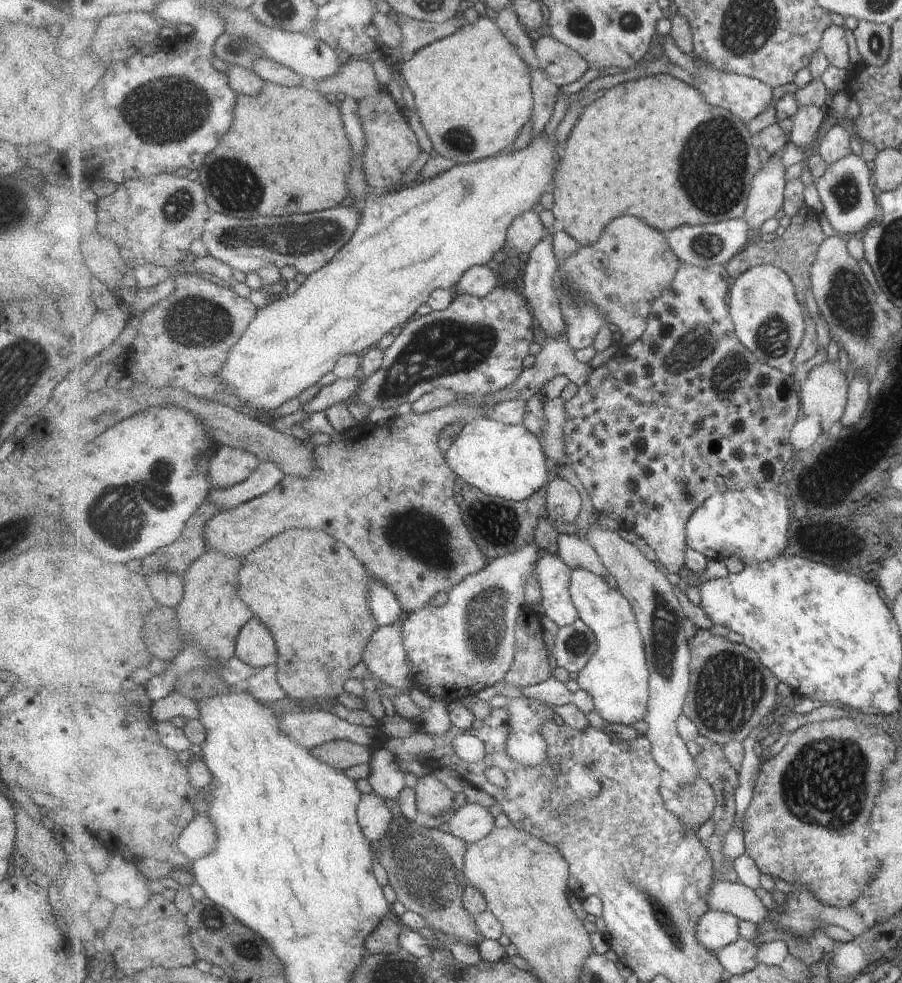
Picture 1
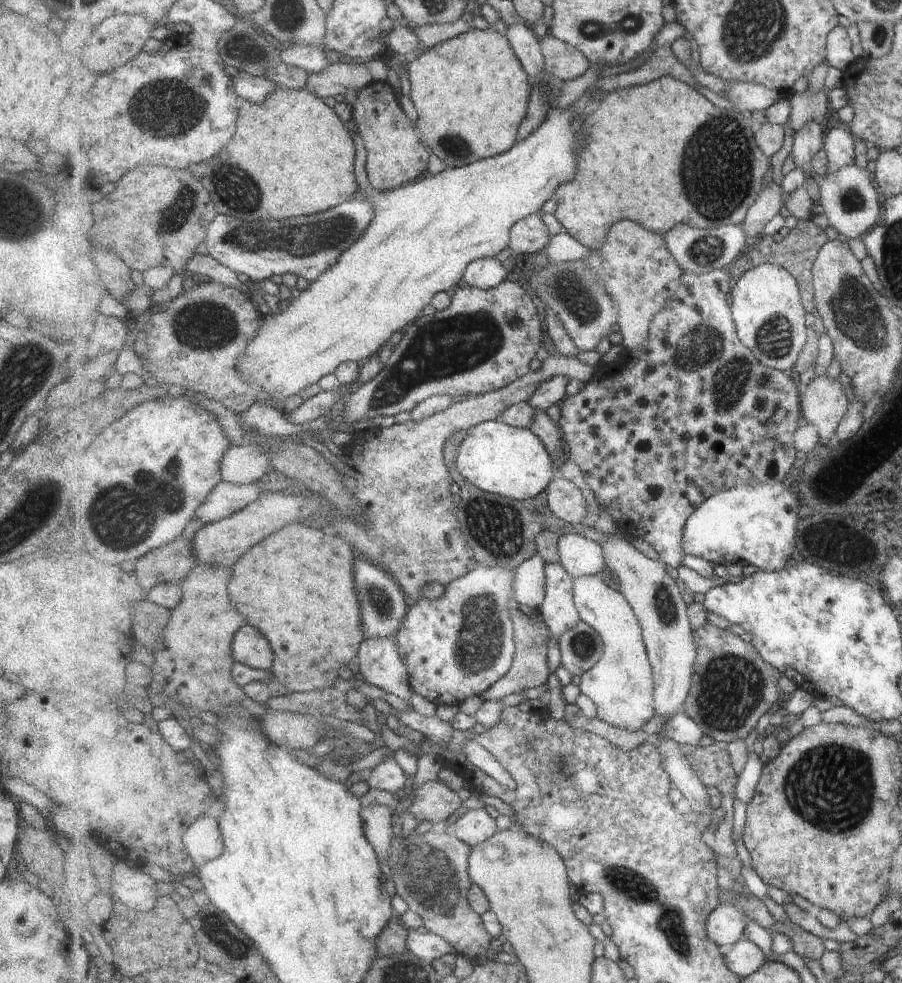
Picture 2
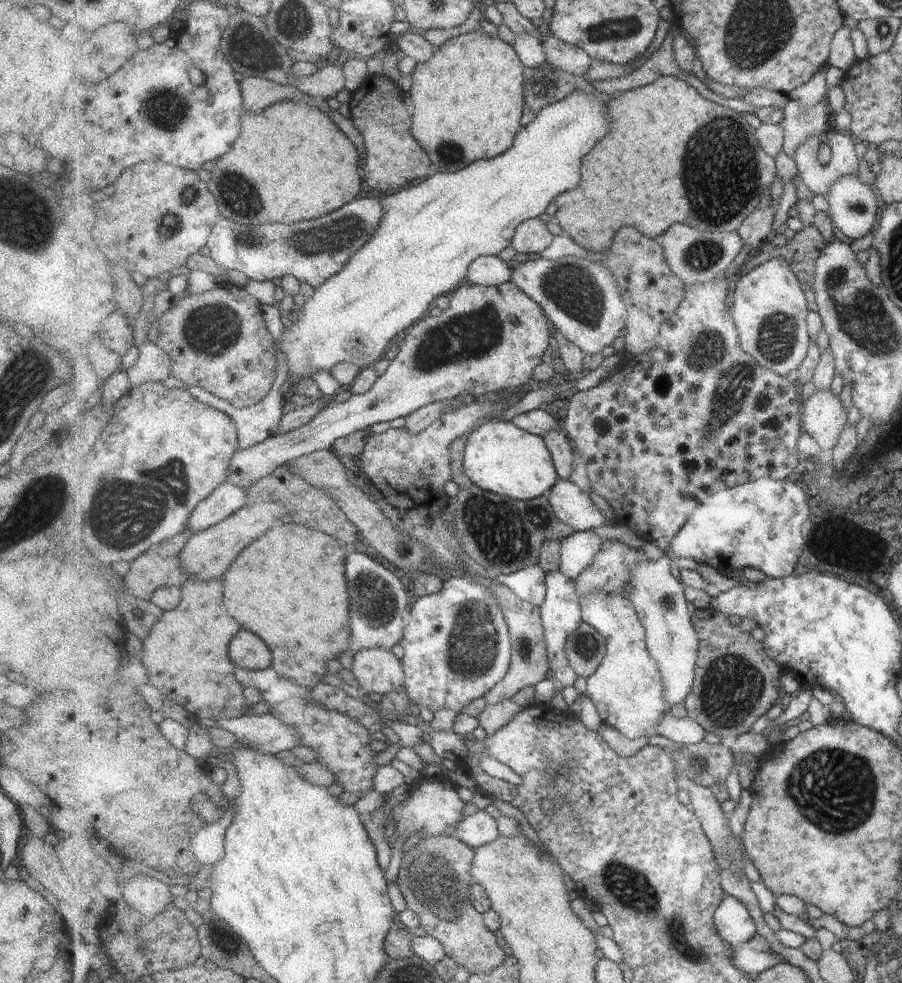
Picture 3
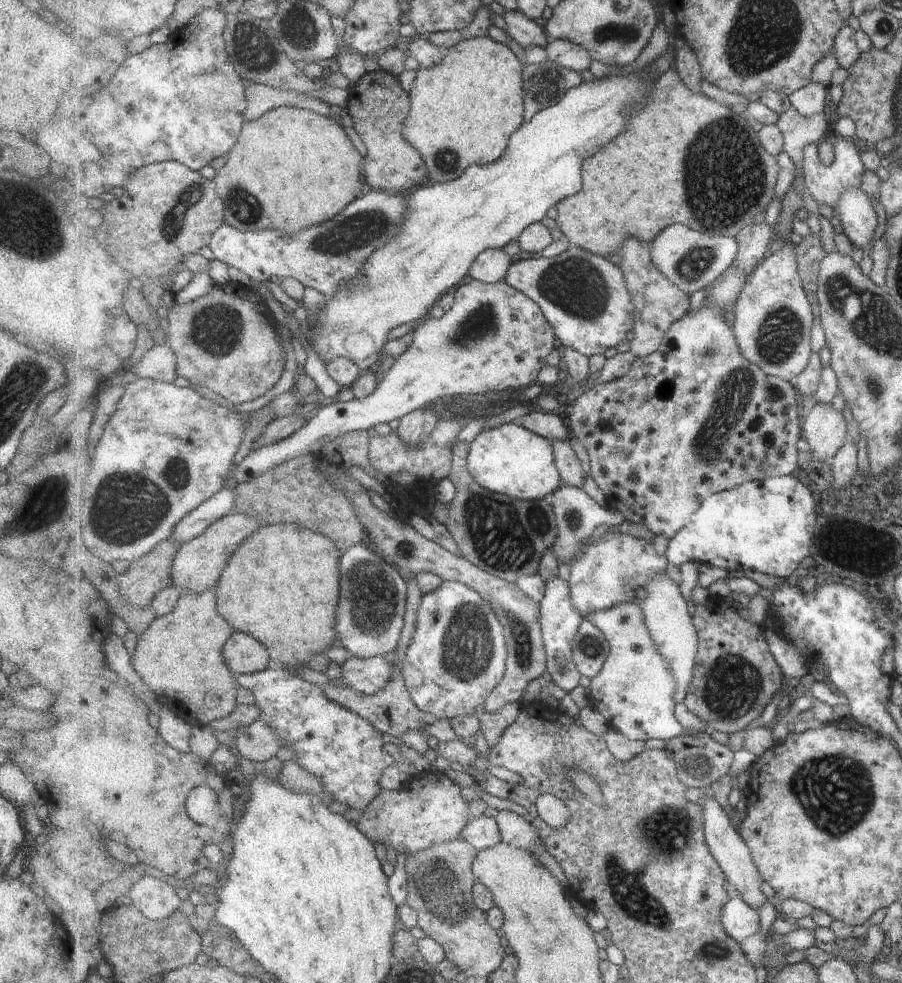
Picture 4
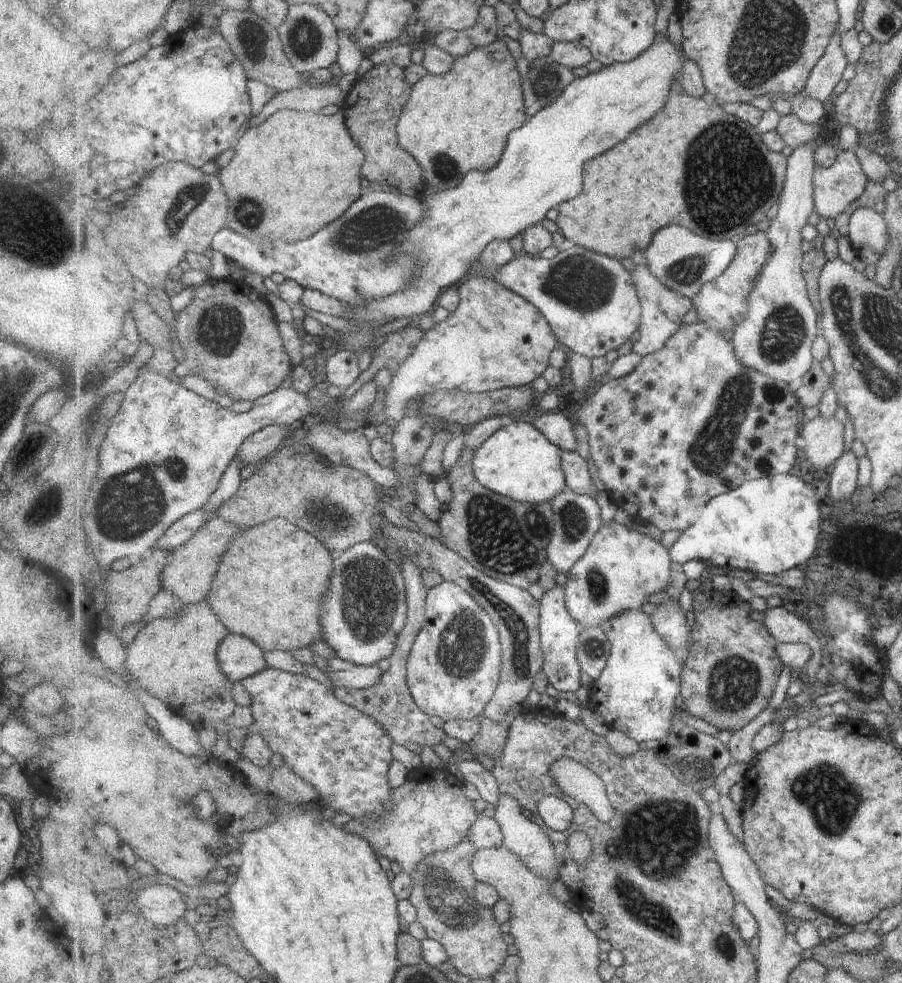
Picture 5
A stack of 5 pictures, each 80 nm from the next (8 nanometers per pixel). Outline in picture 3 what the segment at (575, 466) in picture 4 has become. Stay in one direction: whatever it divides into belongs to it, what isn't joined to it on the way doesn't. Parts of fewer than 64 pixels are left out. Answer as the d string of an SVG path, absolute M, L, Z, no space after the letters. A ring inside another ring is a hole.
M551 430L547 434L543 434L543 442L550 449L555 470L560 478L569 480L573 470L575 470L575 462L573 462L573 452L571 441L566 434L560 430Z

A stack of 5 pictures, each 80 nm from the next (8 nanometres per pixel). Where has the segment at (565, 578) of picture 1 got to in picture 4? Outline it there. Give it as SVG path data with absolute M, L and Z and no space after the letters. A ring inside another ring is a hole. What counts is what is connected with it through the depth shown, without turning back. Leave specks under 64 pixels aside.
M560 576L546 584L546 593L544 599L540 602L540 613L546 646L547 672L557 686L569 693L581 684L583 677L578 665L575 664L572 644L585 618L571 600L570 584Z

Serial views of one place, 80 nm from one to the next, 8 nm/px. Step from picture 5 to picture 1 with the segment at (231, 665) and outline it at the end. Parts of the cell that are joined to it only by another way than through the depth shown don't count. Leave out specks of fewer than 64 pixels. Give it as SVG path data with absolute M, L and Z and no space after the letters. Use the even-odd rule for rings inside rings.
M251 620L247 628L243 628L243 632L239 634L236 656L245 664L259 670L278 665L279 648L271 632L259 620Z

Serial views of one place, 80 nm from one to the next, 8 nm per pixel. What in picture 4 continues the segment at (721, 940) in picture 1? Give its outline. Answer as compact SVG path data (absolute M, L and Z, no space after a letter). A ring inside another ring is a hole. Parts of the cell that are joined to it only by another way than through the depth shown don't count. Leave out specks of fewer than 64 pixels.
M740 896L730 898L723 906L721 924L737 944L743 944L747 938L761 930L759 914Z

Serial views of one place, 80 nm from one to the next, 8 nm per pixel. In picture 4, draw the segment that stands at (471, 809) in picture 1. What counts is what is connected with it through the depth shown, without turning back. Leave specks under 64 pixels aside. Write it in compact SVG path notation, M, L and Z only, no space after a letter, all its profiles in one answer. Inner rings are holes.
M485 815L473 817L463 828L461 838L478 851L493 848L503 841L497 821Z

